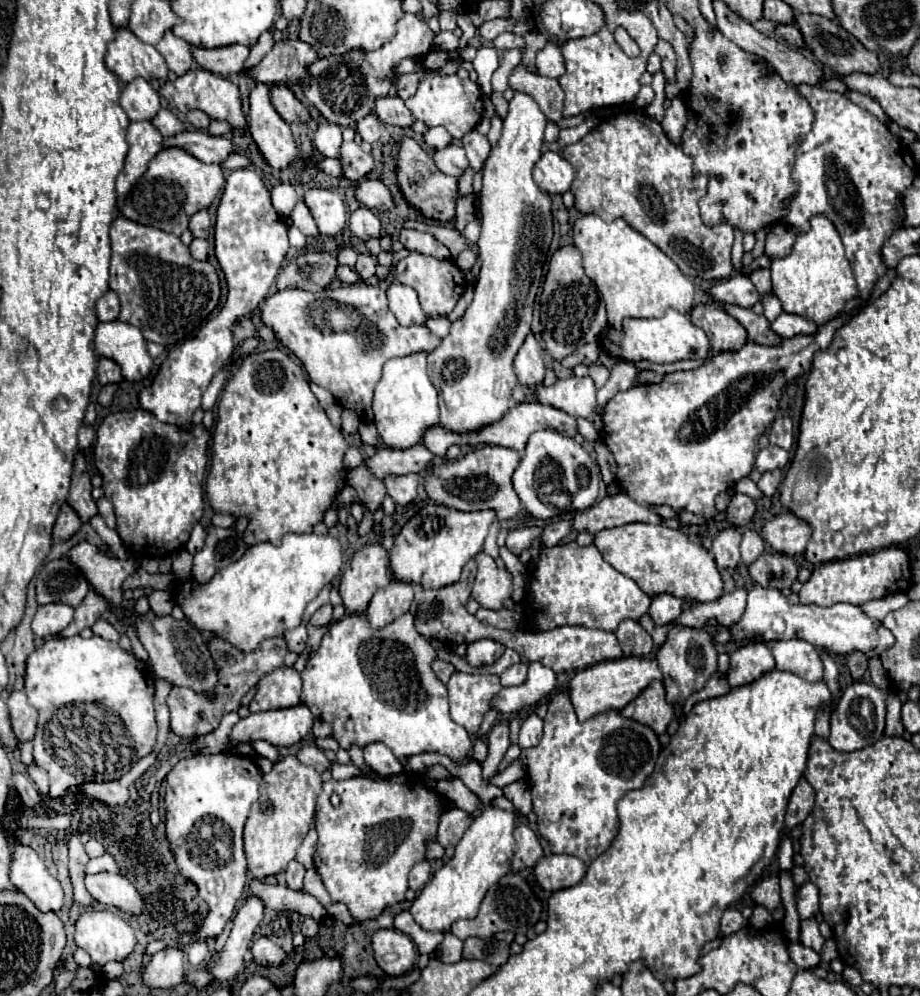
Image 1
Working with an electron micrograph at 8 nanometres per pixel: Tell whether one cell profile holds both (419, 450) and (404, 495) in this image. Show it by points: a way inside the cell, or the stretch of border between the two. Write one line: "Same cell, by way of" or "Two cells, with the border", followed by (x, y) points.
Two cells, with the border (383, 480), (384, 477), (387, 477), (388, 475), (420, 475)

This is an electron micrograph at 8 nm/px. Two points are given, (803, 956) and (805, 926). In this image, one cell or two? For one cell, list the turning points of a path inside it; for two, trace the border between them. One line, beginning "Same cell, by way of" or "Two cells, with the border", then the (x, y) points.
Two cells, with the border (800, 942), (806, 945), (806, 947), (811, 947), (812, 949), (814, 949), (816, 953), (821, 954)

